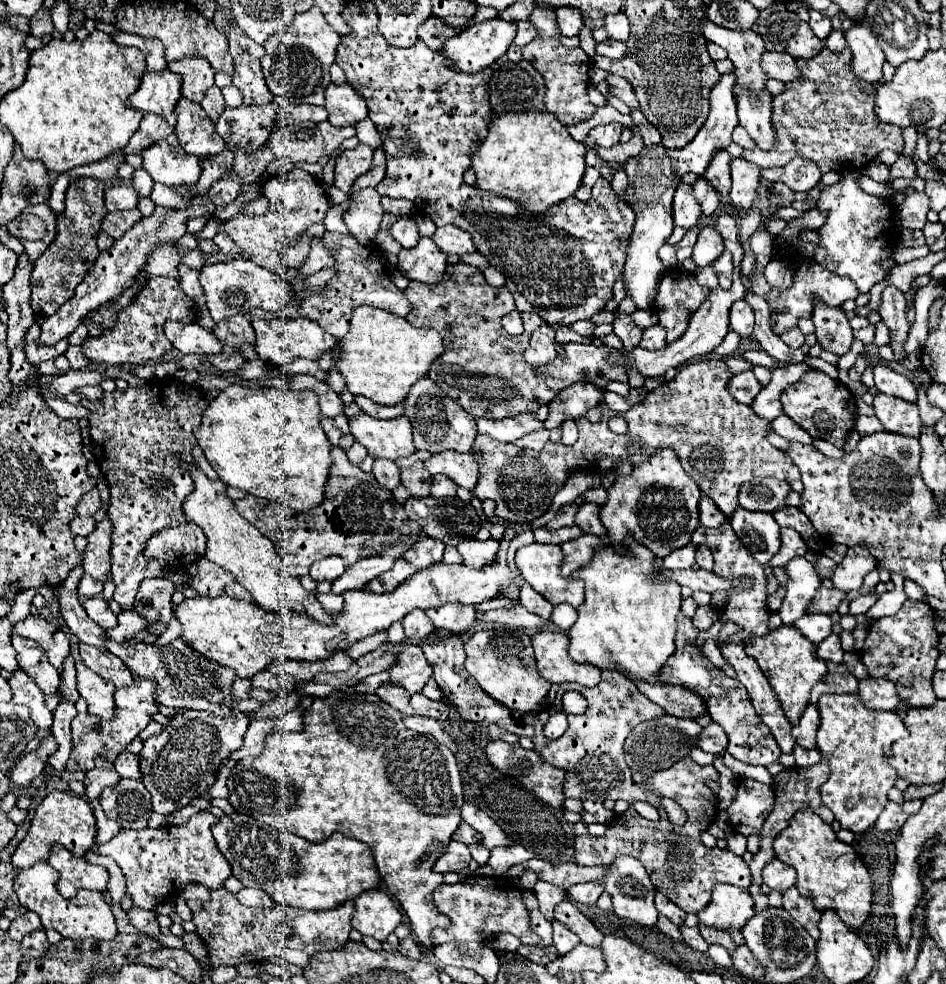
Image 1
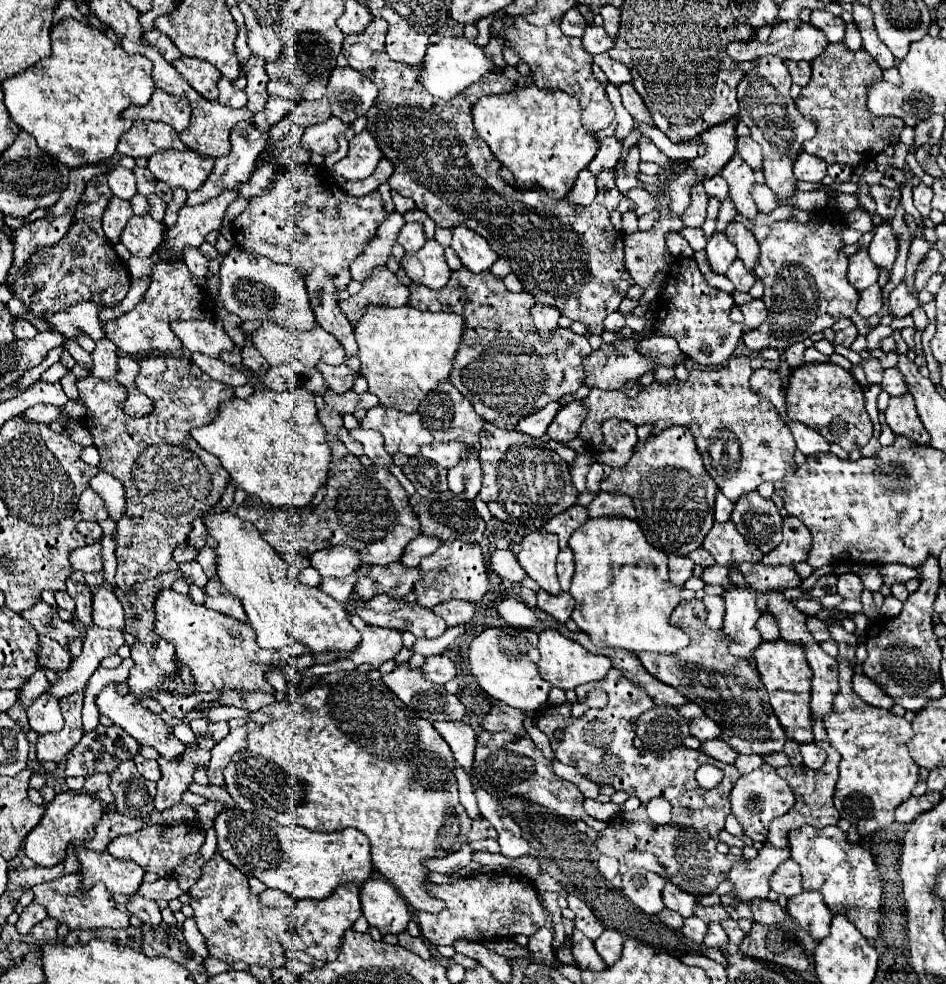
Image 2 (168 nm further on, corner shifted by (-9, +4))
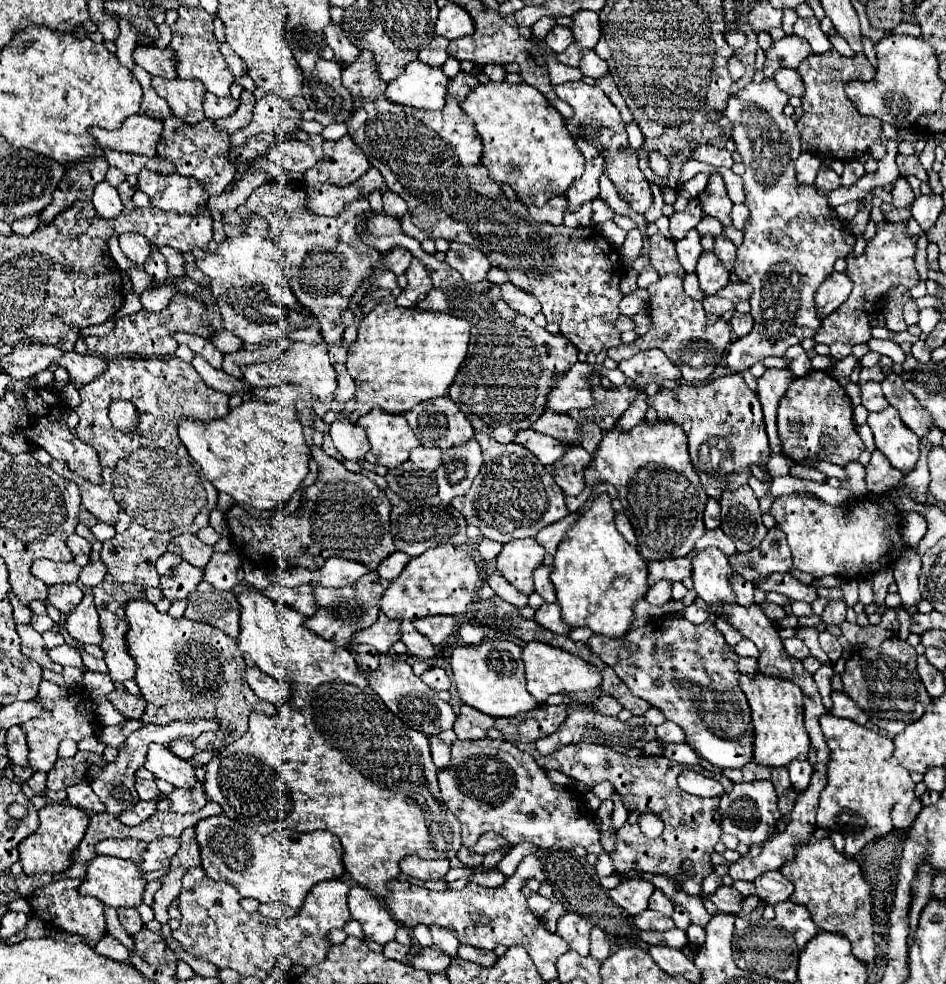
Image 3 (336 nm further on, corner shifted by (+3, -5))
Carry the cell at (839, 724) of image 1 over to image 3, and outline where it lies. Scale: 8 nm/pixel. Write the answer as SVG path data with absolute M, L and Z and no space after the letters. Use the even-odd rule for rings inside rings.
M832 714L820 718L820 728L830 748L830 760L826 764L828 784L820 794L816 820L820 828L840 832L846 840L844 852L854 856L866 842L894 830L890 810L896 802L914 800L914 782L908 770L894 760L894 742L888 736Z

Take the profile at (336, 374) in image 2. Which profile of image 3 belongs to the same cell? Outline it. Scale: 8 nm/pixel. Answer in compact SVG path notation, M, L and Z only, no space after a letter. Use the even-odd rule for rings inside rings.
M336 364L334 370L336 370L336 380L338 380L338 388L334 392L334 400L338 404L344 404L346 400L354 398L354 382L352 382L352 378L350 378L350 374L348 374L344 364Z

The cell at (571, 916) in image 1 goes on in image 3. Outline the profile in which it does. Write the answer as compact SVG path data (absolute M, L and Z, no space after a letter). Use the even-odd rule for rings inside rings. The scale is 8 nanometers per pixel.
M566 912L560 920L558 920L558 930L556 930L572 950L576 950L582 956L588 956L590 952L590 926L588 922L574 914L574 912Z

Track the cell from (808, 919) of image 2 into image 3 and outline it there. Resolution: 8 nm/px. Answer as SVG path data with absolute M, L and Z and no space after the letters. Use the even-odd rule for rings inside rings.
M780 902L774 906L774 910L776 910L776 922L796 938L800 948L804 948L818 934L816 924L812 922L804 906L796 906L792 902Z

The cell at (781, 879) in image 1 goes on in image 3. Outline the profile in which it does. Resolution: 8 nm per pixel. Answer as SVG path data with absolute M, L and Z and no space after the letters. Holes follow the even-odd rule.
M780 870L762 874L760 878L754 880L754 886L756 886L756 896L766 904L786 902L794 892L794 884L788 878L784 878Z

